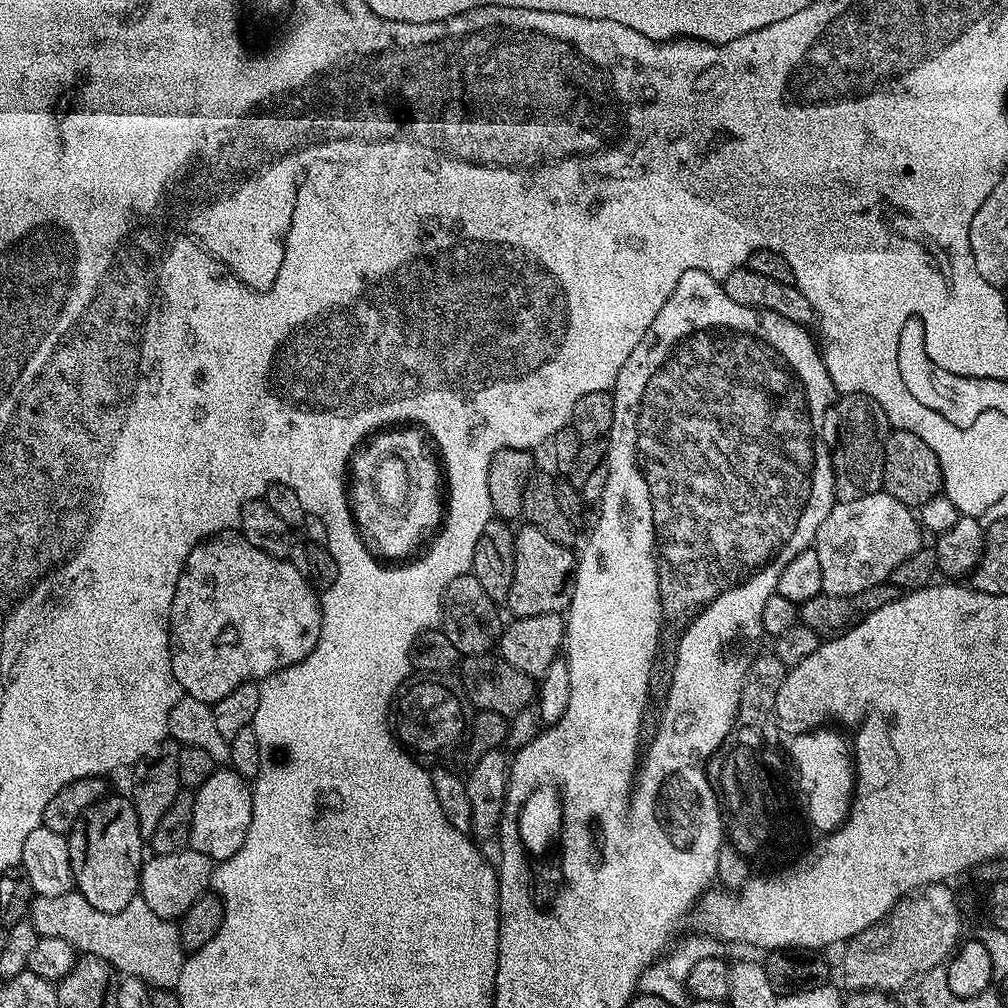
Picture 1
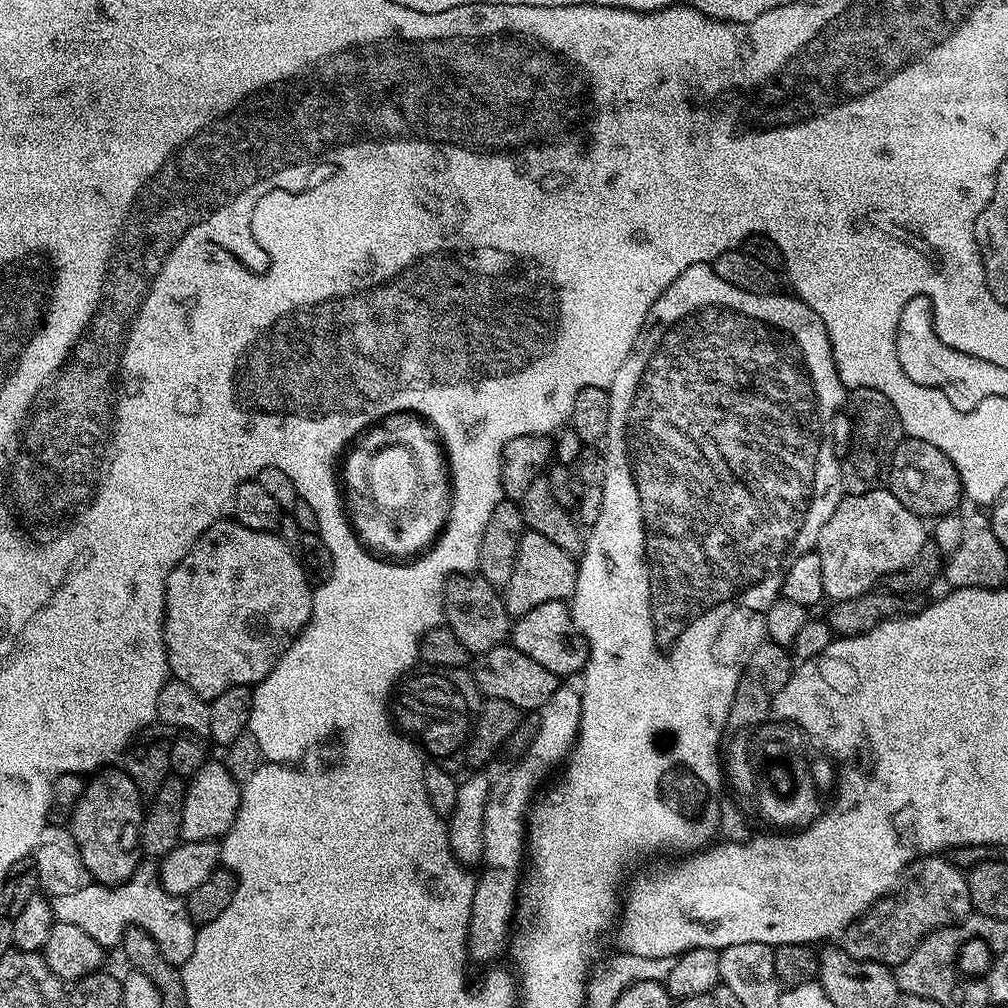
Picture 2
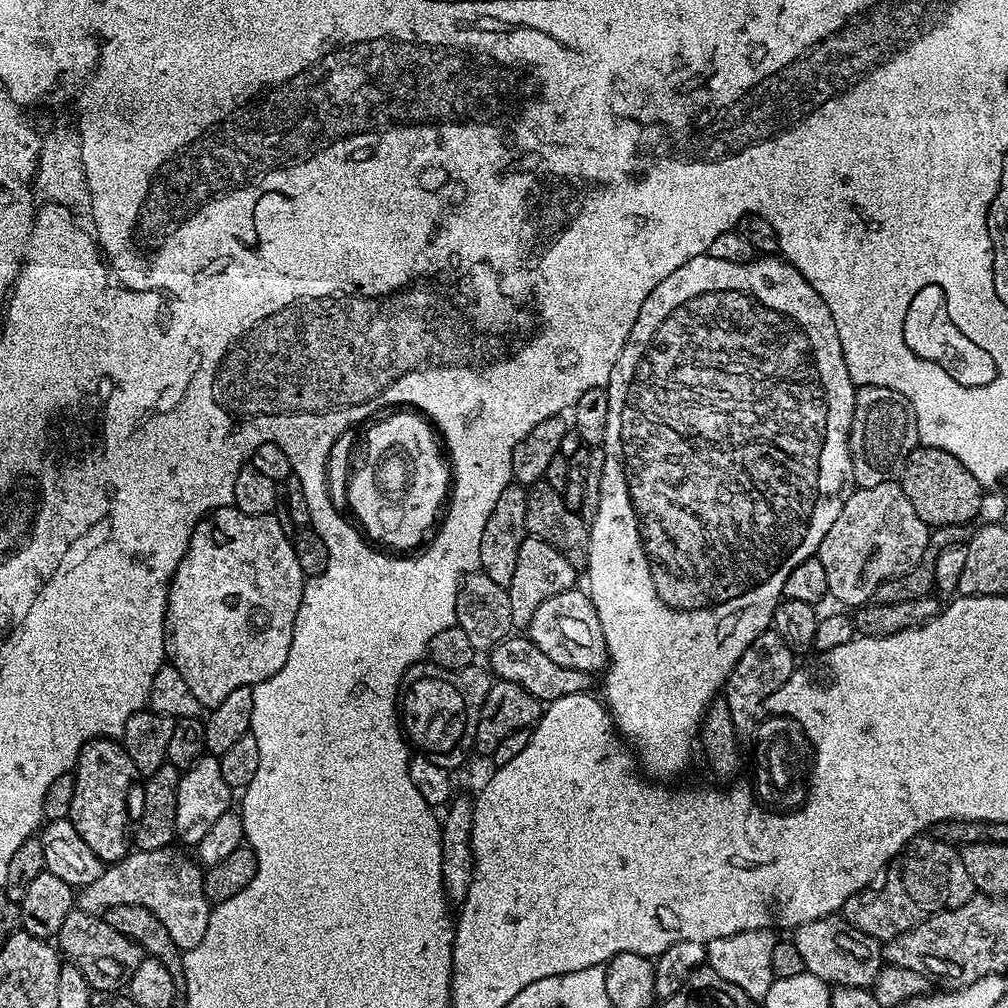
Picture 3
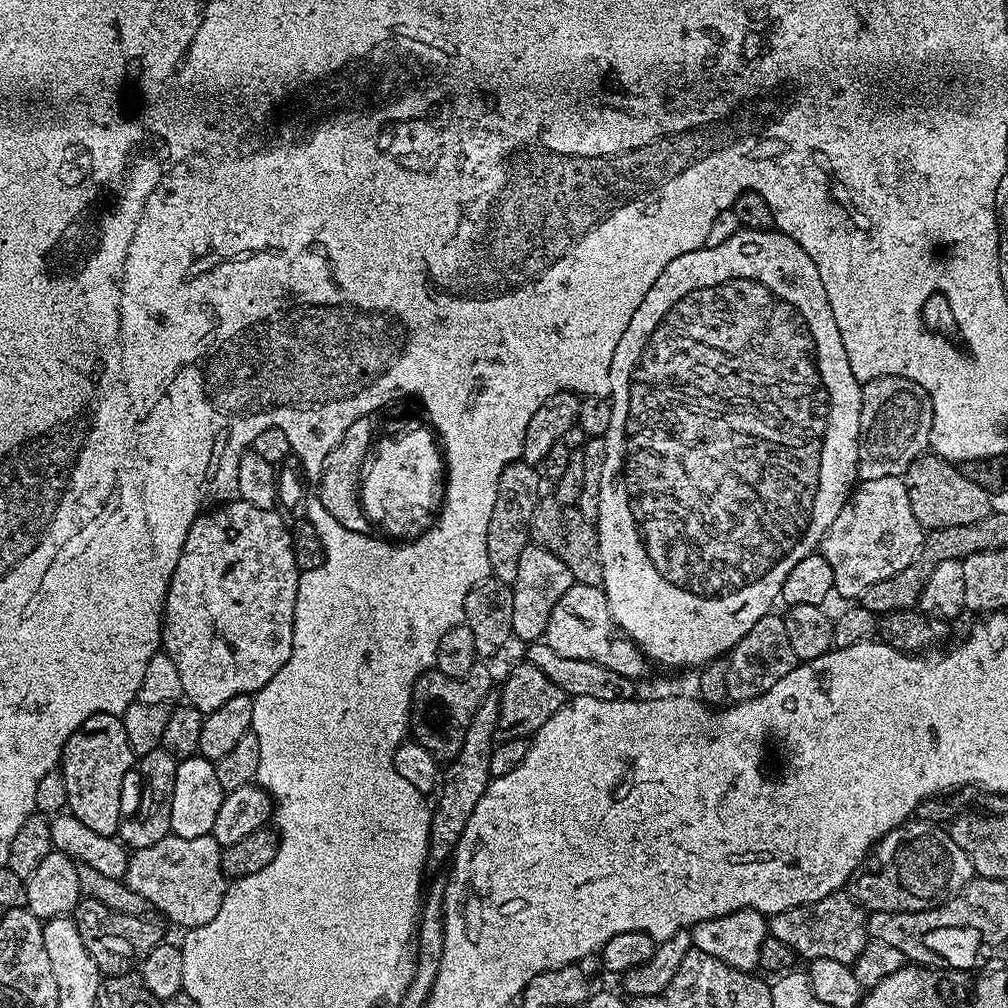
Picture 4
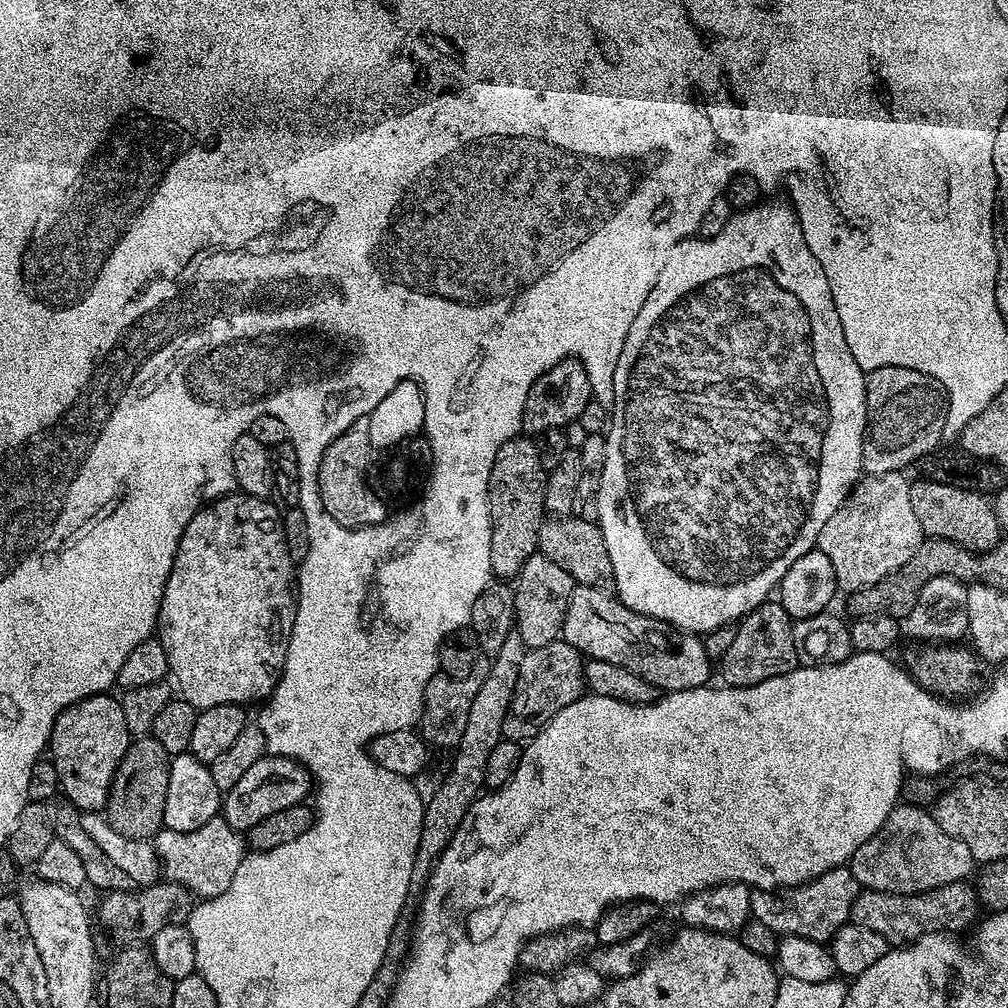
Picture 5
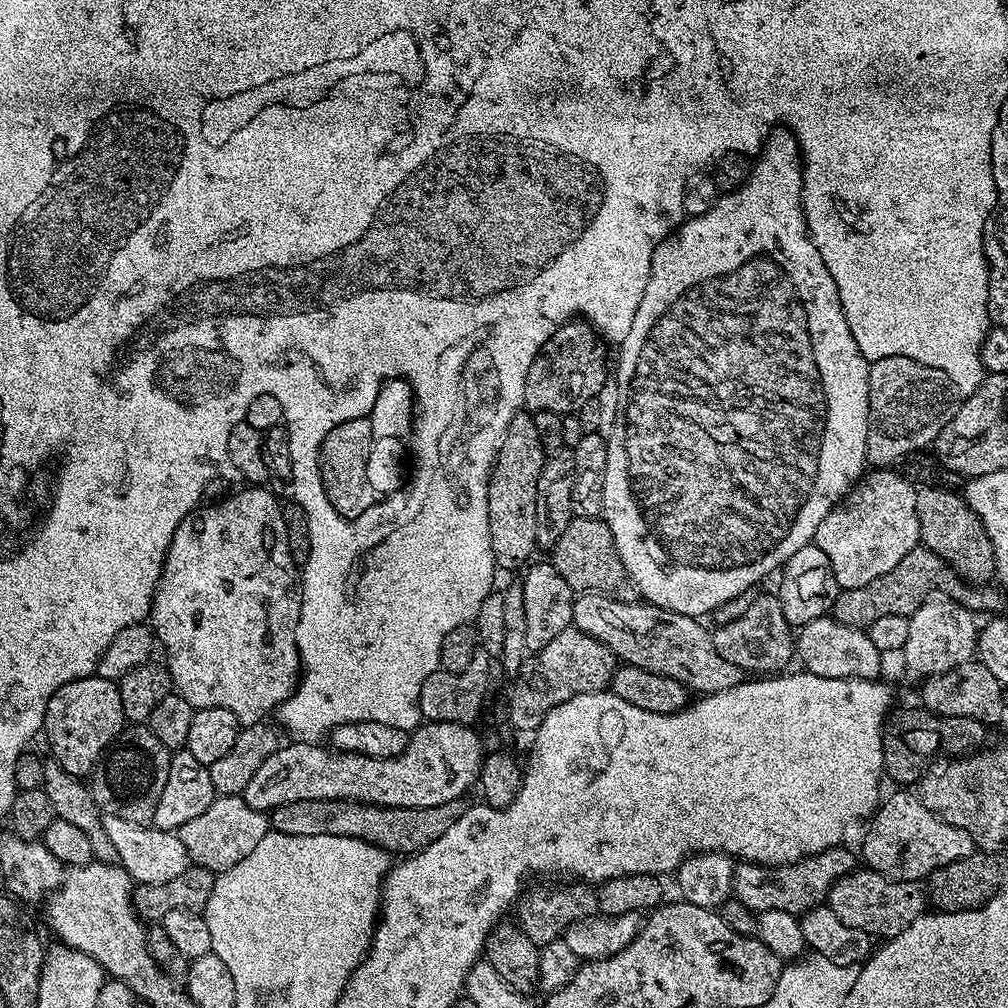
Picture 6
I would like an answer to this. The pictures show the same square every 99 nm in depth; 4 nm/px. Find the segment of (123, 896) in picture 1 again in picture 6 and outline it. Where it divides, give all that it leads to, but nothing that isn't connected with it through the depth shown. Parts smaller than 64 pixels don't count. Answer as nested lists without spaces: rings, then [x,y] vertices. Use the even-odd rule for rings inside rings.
[[[95,674],[66,682],[50,698],[44,715],[43,739],[48,739],[51,759],[57,760],[66,774],[87,777],[124,731],[126,721],[122,698],[115,680]]]

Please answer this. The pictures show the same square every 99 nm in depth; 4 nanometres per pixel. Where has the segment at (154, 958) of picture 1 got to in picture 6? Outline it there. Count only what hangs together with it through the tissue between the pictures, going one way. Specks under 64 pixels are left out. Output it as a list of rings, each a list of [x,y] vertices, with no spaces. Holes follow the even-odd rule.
[[[243,795],[239,796],[217,796],[206,806],[203,814],[186,822],[186,826],[178,829],[178,835],[182,846],[186,846],[188,859],[197,868],[205,868],[214,874],[226,872],[233,868],[262,838],[270,831],[269,813],[254,810],[246,803]]]

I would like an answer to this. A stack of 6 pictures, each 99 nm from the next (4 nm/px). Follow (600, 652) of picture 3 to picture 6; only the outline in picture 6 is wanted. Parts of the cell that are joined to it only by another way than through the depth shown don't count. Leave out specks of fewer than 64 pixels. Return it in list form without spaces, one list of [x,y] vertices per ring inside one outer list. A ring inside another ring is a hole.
[[[586,592],[577,595],[572,601],[572,622],[575,627],[605,644],[615,654],[617,661],[633,664],[654,674],[662,674],[666,678],[674,678],[696,694],[730,690],[735,684],[741,683],[740,668],[731,664],[728,657],[718,651],[712,641],[712,632],[704,629],[700,625],[703,623],[697,617],[678,614],[669,608],[659,608],[647,602],[627,604],[624,600],[612,599],[616,598],[603,592]]]

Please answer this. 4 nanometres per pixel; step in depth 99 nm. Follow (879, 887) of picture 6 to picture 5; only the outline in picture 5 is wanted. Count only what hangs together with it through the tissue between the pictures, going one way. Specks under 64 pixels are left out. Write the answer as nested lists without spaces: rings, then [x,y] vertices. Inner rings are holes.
[[[968,882],[947,884],[929,892],[909,896],[864,890],[852,907],[851,923],[880,934],[889,945],[903,946],[933,933],[960,934],[967,924],[972,926],[977,923],[976,908],[978,909],[976,890]]]

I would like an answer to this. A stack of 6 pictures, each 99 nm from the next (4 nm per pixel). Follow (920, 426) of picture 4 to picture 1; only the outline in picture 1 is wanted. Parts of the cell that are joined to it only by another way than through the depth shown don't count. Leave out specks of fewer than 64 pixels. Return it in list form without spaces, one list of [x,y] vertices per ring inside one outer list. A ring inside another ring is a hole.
[[[862,393],[841,395],[835,405],[834,412],[840,415],[840,437],[836,440],[836,448],[831,449],[832,473],[834,474],[834,490],[839,502],[854,502],[854,498],[866,498],[870,494],[881,491],[884,486],[884,443],[890,435],[888,415],[868,396]]]

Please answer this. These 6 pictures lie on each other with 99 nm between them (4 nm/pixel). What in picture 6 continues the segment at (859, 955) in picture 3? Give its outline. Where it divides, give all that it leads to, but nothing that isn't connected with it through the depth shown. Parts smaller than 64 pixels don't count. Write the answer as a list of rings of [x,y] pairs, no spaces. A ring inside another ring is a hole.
[[[844,847],[827,848],[816,856],[805,856],[797,864],[765,866],[751,862],[737,863],[732,884],[735,899],[757,914],[766,910],[782,910],[794,917],[808,913],[812,908],[825,903],[826,893],[834,886],[834,882],[841,880],[847,872],[857,871],[857,853],[855,856],[850,849]]]

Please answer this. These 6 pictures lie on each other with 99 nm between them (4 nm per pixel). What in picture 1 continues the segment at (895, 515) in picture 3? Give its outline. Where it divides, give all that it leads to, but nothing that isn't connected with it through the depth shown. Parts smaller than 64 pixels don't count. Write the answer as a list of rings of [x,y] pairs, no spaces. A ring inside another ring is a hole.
[[[883,490],[854,502],[837,502],[822,522],[814,541],[822,566],[822,593],[849,596],[885,583],[894,566],[921,548],[922,529],[913,509]]]

